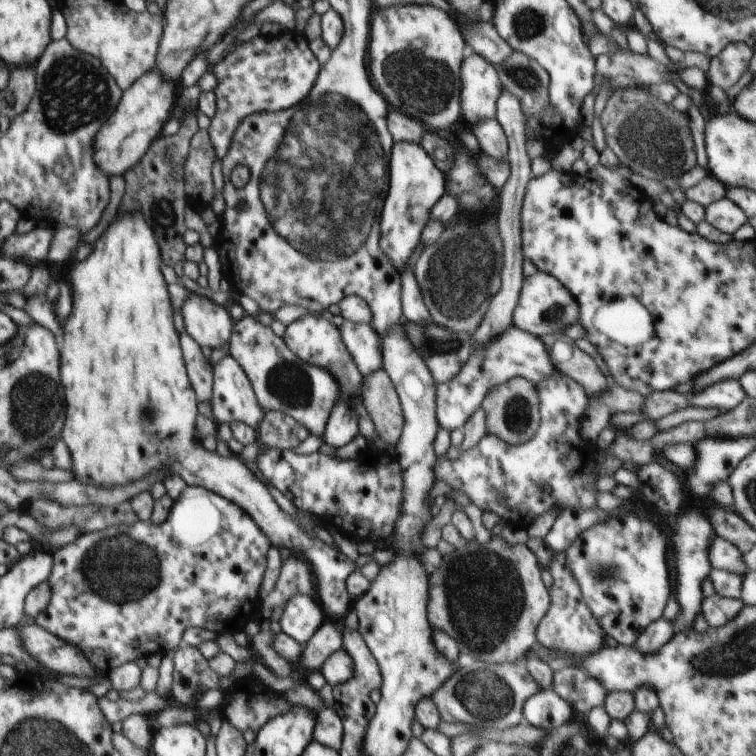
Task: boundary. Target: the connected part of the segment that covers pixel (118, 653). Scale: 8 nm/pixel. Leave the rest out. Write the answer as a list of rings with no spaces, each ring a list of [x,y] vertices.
[[[186,487],[182,494],[173,502],[168,518],[157,525],[150,521],[136,521],[133,525],[110,527],[102,531],[92,531],[80,535],[73,543],[67,544],[59,550],[52,550],[53,567],[47,580],[51,586],[51,599],[48,606],[35,616],[35,623],[47,629],[61,641],[78,647],[84,656],[94,665],[100,674],[108,674],[114,667],[122,666],[129,662],[135,662],[140,657],[148,657],[151,654],[163,654],[169,650],[176,650],[182,645],[182,634],[186,628],[200,627],[218,634],[228,633],[232,636],[236,632],[244,630],[252,620],[252,614],[256,607],[260,607],[258,592],[266,570],[266,555],[271,547],[270,539],[261,531],[261,528],[251,519],[245,510],[236,503],[226,500],[223,496],[204,487]]]

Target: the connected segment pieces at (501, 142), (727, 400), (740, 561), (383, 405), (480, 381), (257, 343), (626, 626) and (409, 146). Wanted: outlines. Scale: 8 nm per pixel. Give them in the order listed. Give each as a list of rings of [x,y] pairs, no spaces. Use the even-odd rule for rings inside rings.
[[[494,120],[477,121],[470,125],[471,132],[480,142],[481,153],[495,159],[506,159],[509,154],[509,144],[500,123]]]
[[[728,379],[706,387],[699,393],[690,396],[690,405],[702,408],[718,408],[728,412],[736,408],[747,394],[738,379]]]
[[[726,539],[712,540],[709,548],[709,561],[712,568],[727,570],[742,576],[748,574],[748,568],[740,549]]]
[[[383,368],[365,377],[361,396],[378,436],[388,444],[396,445],[405,420],[398,393]]]
[[[512,326],[484,351],[472,353],[455,377],[448,382],[436,384],[436,414],[439,426],[450,432],[463,429],[470,416],[482,406],[487,392],[497,384],[521,377],[538,385],[556,374],[557,368],[539,337]]]
[[[246,314],[241,320],[235,321],[229,342],[229,354],[250,379],[264,414],[274,411],[290,415],[307,428],[309,434],[322,437],[332,407],[339,399],[339,384],[334,377],[296,356],[287,348],[284,339],[278,337],[270,326],[262,324],[256,316]]]
[[[632,510],[618,517],[606,516],[602,522],[596,522],[583,531],[564,551],[565,563],[573,577],[580,583],[587,607],[590,607],[598,619],[605,634],[614,638],[620,645],[634,646],[640,633],[664,614],[664,607],[672,594],[670,572],[666,564],[666,548],[668,544],[662,528]]]
[[[398,141],[393,144],[389,158],[389,188],[381,209],[379,245],[400,273],[412,258],[421,234],[430,220],[432,207],[444,196],[445,176],[432,161],[432,157],[418,143]]]

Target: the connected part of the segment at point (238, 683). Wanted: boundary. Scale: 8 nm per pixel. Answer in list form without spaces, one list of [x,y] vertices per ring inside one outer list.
[[[242,678],[237,679],[228,690],[224,690],[223,703],[222,703],[222,716],[225,718],[233,727],[236,727],[239,731],[247,731],[252,729],[258,731],[262,728],[270,719],[275,716],[281,715],[291,711],[294,705],[290,705],[283,699],[283,696],[272,692],[268,686],[264,686],[262,682],[256,678]]]

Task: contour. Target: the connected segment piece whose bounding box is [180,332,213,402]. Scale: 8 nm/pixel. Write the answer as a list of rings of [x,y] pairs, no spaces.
[[[187,333],[180,336],[184,362],[198,402],[211,400],[213,395],[213,366],[204,357],[202,347]]]

